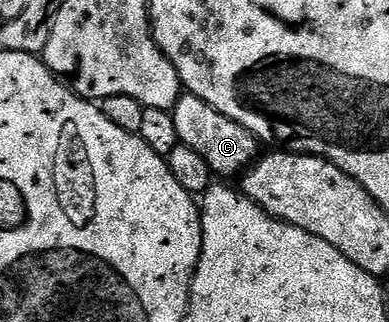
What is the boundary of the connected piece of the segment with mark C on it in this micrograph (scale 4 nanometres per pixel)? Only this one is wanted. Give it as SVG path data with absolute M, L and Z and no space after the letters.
M187 92L181 93L176 101L176 107L171 110L174 116L174 125L178 127L178 136L180 145L186 148L194 148L206 164L210 164L213 175L222 177L224 180L232 180L237 176L243 175L248 167L255 163L258 155L261 153L262 146L258 139L252 135L242 124L230 120L230 116L222 116L206 100Z

